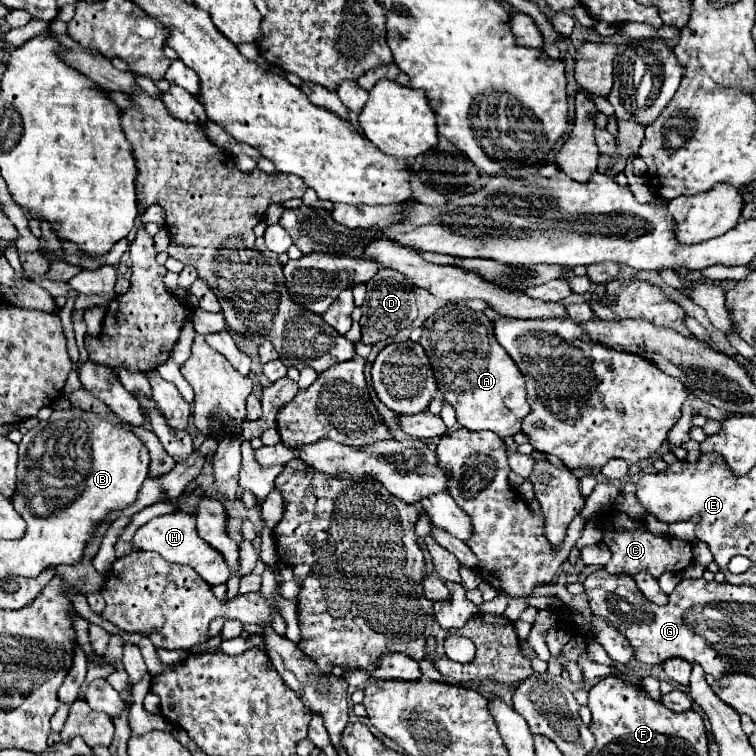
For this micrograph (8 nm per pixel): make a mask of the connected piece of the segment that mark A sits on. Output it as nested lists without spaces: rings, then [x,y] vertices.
[[[448,303],[440,307],[422,327],[420,345],[428,351],[438,389],[456,409],[458,425],[472,431],[494,431],[498,437],[520,433],[520,423],[528,415],[526,385],[520,369],[498,345],[492,321],[464,303]]]

